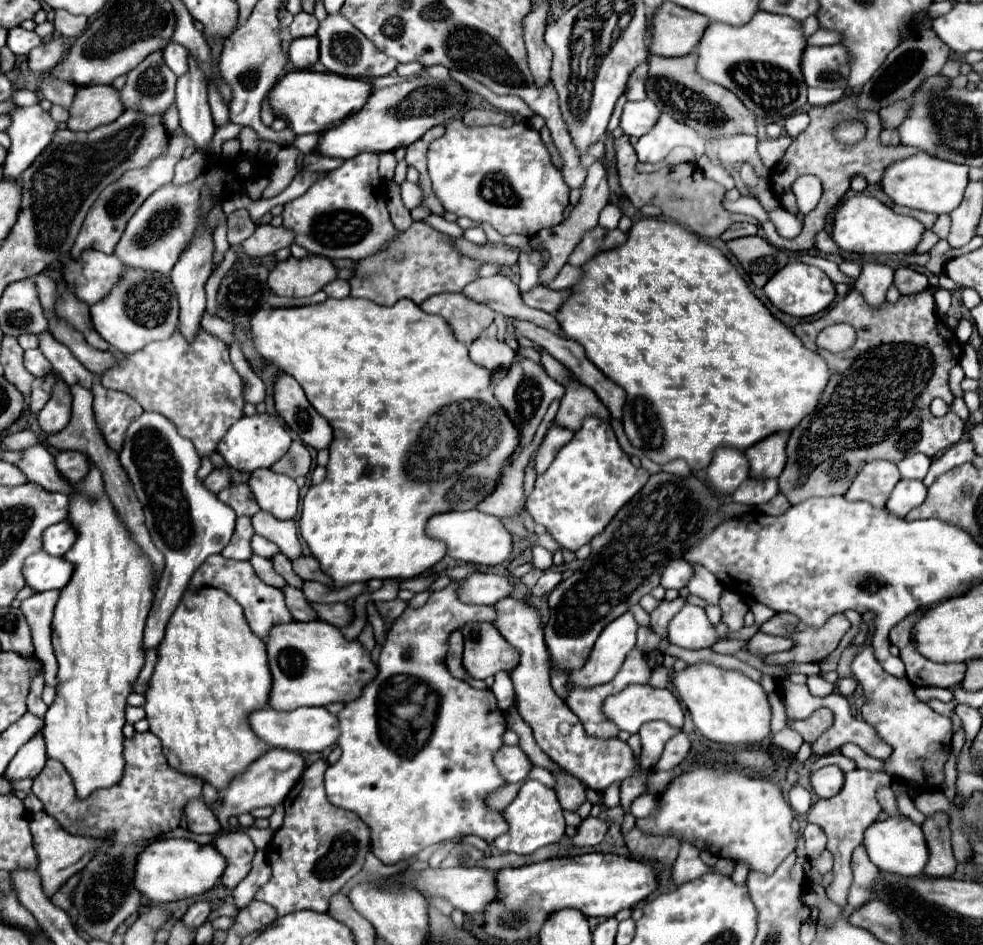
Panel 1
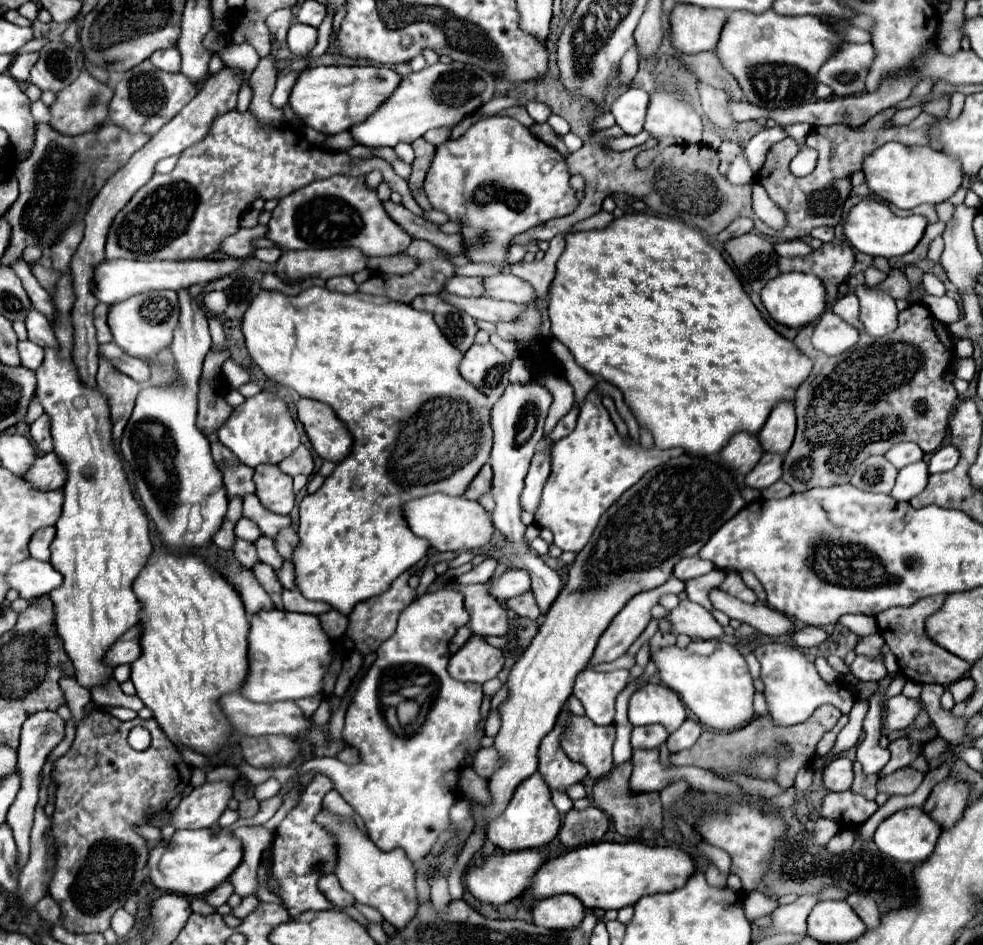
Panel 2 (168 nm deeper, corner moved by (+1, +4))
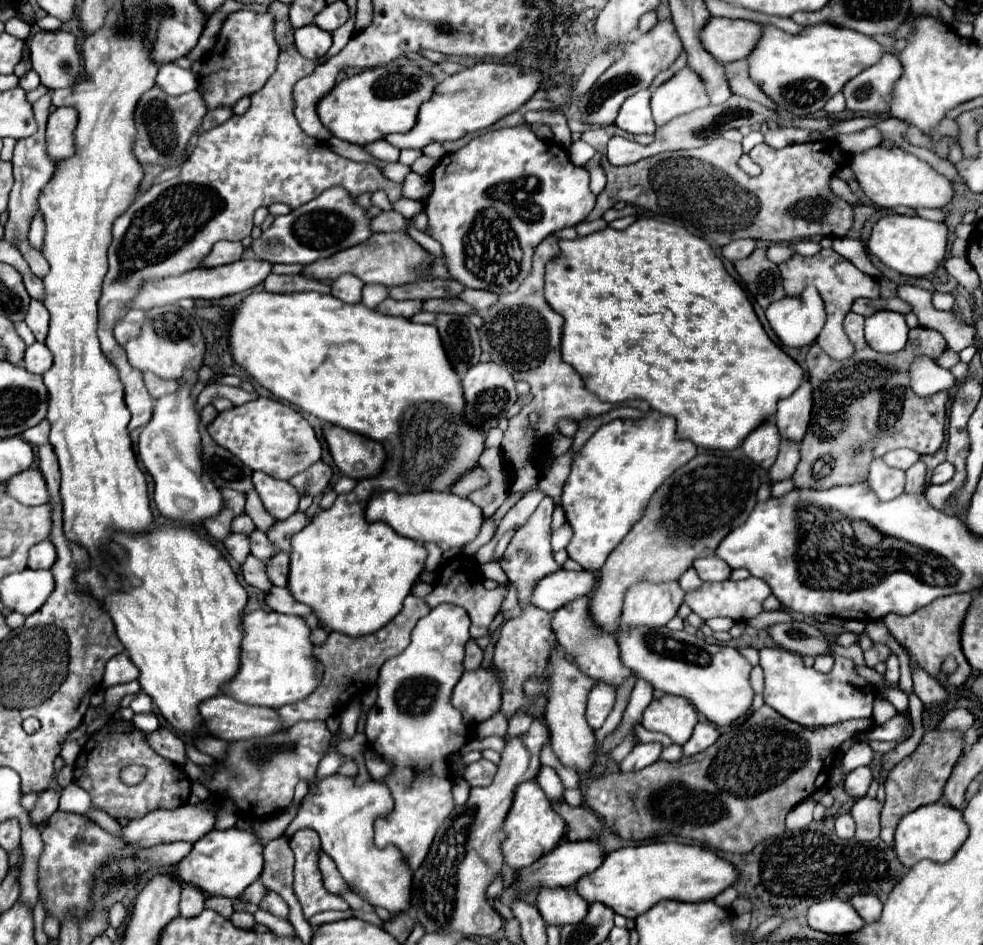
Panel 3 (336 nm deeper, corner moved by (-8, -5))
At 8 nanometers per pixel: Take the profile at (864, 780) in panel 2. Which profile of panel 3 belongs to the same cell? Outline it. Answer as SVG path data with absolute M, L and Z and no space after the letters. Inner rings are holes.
M861 797L851 809L851 815L857 823L857 839L859 841L873 841L879 837L879 813L881 813L881 803L877 799Z

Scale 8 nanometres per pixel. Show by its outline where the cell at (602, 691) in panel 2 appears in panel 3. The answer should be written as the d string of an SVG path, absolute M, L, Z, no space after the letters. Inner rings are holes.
M595 685L595 689L591 689L589 699L587 699L587 723L591 729L599 729L599 725L603 725L603 721L607 719L609 711L613 709L615 703L615 689L609 685Z

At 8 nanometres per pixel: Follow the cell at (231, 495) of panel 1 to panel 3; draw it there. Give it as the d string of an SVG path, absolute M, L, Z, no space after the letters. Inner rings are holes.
M199 423L201 431L201 457L203 457L203 469L209 473L209 477L215 481L217 487L229 487L241 493L247 493L253 489L251 475L253 471L243 465L235 455L231 455L227 449L219 447L211 435L207 433L205 425Z

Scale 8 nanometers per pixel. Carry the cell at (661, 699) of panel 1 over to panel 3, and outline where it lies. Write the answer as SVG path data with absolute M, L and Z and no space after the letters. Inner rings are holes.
M663 695L661 699L653 699L649 703L641 725L647 731L665 733L673 743L683 745L689 741L697 721L697 711L687 699L677 695Z

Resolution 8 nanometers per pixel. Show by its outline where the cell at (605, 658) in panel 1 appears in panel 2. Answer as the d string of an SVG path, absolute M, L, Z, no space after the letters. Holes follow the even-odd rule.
M670 578L666 584L662 584L654 590L640 592L638 596L634 596L616 614L616 618L610 622L606 632L600 636L590 664L598 666L598 664L612 662L612 660L620 658L632 646L632 642L644 632L644 628L652 620L650 608L652 608L652 604L658 604L658 598L664 592L680 594L680 592L684 592L684 582L680 582L676 578Z

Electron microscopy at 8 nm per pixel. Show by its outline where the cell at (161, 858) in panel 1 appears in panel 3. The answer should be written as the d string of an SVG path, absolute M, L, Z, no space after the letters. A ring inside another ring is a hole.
M213 829L207 837L199 839L191 853L177 863L177 877L183 883L191 883L203 889L207 895L223 895L223 897L239 897L253 881L261 877L263 871L263 843L245 829Z

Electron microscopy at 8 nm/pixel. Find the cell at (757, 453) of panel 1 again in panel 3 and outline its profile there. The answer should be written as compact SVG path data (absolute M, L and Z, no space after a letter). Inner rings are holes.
M805 381L791 397L779 401L775 423L779 427L781 437L801 441L809 425L811 407L813 407L813 389L809 381Z

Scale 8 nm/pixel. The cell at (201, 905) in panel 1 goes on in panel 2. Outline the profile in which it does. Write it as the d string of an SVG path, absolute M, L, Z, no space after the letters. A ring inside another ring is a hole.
M224 882L224 884L220 884L218 888L214 888L212 892L208 892L208 894L204 896L204 900L206 900L206 904L218 908L218 906L226 904L226 900L228 900L228 896L230 896L232 892L234 892L234 890L232 890L232 884L230 884L230 882Z

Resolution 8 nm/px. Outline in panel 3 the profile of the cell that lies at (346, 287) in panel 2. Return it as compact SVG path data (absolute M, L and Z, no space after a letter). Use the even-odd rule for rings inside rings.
M341 275L331 283L331 295L341 299L343 303L359 303L361 301L361 291L365 283L359 281L355 275Z

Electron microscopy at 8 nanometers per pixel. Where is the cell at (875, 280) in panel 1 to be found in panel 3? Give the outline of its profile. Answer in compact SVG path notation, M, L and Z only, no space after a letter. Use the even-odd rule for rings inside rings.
M877 311L865 319L865 339L879 353L897 353L907 343L905 317L895 311Z

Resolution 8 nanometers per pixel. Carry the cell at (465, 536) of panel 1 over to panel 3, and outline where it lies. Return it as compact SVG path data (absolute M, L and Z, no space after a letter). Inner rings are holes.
M423 491L423 493L379 493L367 501L365 517L369 523L383 521L391 525L399 535L423 541L423 543L435 543L441 549L451 547L463 547L471 543L483 523L483 513L477 505L473 505L469 499L459 497L451 491Z

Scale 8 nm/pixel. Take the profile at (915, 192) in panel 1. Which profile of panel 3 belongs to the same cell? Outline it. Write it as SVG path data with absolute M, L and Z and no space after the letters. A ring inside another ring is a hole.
M871 147L861 153L849 155L849 167L855 173L855 179L863 193L873 201L873 205L891 209L897 205L905 207L931 207L941 209L953 197L953 185L947 177L939 175L929 163L917 159L915 155L899 147Z

